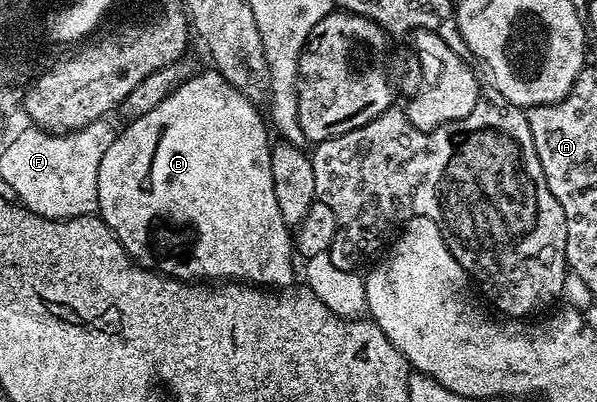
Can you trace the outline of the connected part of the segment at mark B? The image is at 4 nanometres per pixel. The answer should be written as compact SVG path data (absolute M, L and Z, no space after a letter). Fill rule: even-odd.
M207 68L206 71L197 72L186 82L180 83L177 88L164 100L152 108L150 112L147 112L139 118L133 119L128 126L120 130L120 133L115 137L113 144L106 152L104 152L103 159L100 160L99 166L99 178L98 178L98 211L97 213L104 220L104 224L111 230L116 236L116 240L126 249L131 262L135 266L143 266L146 270L154 270L158 274L161 274L164 278L179 278L181 282L193 282L197 283L199 280L233 280L243 284L253 284L259 288L290 288L295 285L294 282L294 266L290 263L290 257L295 257L296 251L294 249L294 243L292 241L291 227L287 226L284 216L280 216L280 208L276 204L276 192L272 189L272 164L270 163L270 147L272 145L272 138L266 135L266 130L262 126L258 126L262 122L262 118L256 111L250 110L252 103L249 98L245 98L238 89L231 84L228 80L224 80L224 76L218 73L213 68Z

